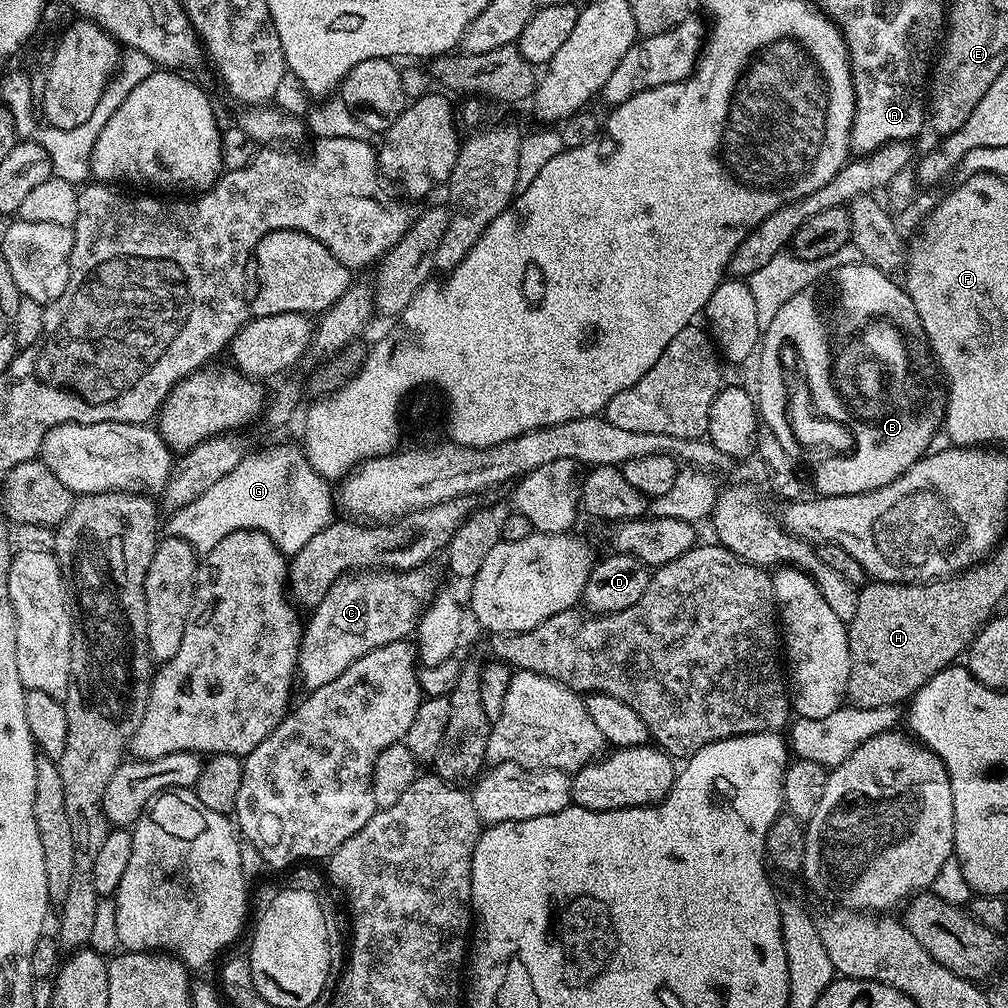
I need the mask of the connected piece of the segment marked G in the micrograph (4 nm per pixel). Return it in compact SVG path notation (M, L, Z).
M272 446L254 454L247 453L234 470L226 474L221 481L214 482L201 498L171 513L166 530L169 535L182 537L197 553L203 554L212 550L230 533L240 529L258 529L271 538L280 552L293 556L298 550L302 550L314 535L333 523L335 516L336 504L331 485L314 471L303 451L299 447Z

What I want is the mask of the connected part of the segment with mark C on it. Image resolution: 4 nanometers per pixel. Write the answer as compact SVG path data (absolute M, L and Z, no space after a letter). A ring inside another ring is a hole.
M419 566L411 568L408 572L395 570L361 570L340 577L330 586L326 598L318 602L316 608L311 609L309 618L302 628L300 637L300 653L298 654L299 679L304 680L305 689L321 688L326 682L334 682L342 670L346 670L358 658L370 654L370 650L378 650L378 646L386 646L390 642L408 640L416 631L416 622L424 609L432 603L434 587L432 588L432 576L427 572L428 568Z

